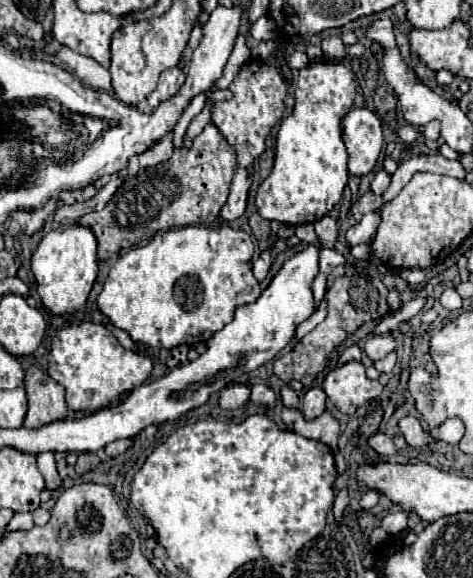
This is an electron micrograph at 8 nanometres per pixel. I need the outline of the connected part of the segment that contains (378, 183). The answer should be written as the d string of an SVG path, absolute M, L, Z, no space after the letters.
M379 169L377 175L375 175L375 179L373 179L373 183L371 183L373 195L381 195L389 187L389 181L391 181L391 177L383 169Z

